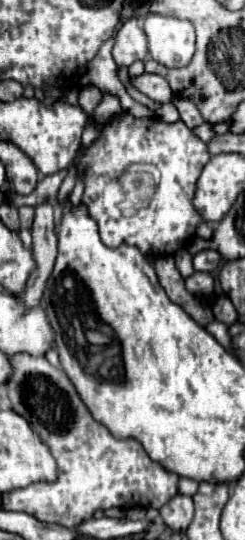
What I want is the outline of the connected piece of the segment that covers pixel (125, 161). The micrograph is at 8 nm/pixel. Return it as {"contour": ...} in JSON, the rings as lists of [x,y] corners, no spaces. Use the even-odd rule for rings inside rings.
{"contour":[[[122,113],[108,123],[104,123],[102,135],[88,147],[80,149],[78,169],[84,171],[84,203],[88,205],[90,215],[98,221],[100,237],[108,247],[118,247],[126,243],[138,247],[148,257],[174,255],[178,245],[190,245],[196,237],[196,227],[202,223],[200,213],[194,209],[192,199],[196,193],[196,181],[210,161],[208,145],[200,141],[192,129],[182,121],[164,123],[156,117],[138,119],[130,113]],[[134,163],[150,163],[160,171],[160,183],[154,189],[150,203],[138,209],[134,215],[126,217],[120,209],[106,209],[106,191],[118,185],[118,179]]]}

